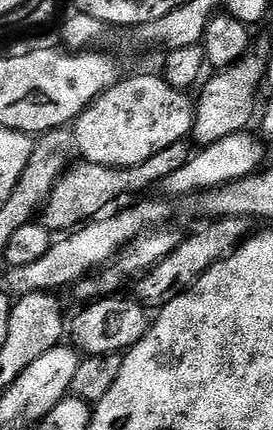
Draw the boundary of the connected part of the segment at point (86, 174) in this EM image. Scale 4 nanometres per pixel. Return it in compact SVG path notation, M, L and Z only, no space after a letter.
M185 141L169 145L156 156L149 157L148 161L143 161L141 165L133 167L105 167L86 161L70 164L62 177L58 179L57 185L51 190L50 197L40 212L39 221L52 233L67 233L94 220L104 212L102 210L105 207L121 195L141 193L153 185L158 186L177 169L181 169L181 166L185 165L185 161L191 156L191 148L189 149L188 145L190 144Z

